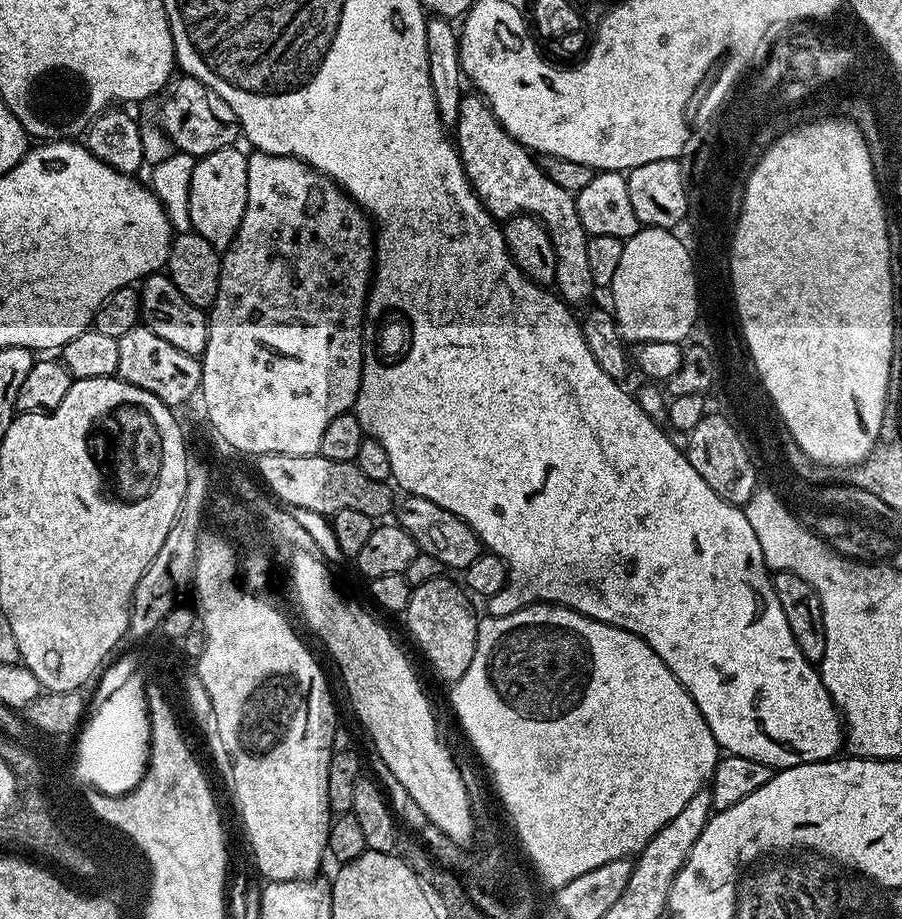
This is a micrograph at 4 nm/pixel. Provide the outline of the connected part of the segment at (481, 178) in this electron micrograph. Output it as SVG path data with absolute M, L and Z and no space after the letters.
M466 94L458 106L458 118L454 125L454 143L457 152L460 153L460 161L466 170L466 178L470 182L472 189L476 191L476 196L484 204L485 210L490 213L498 222L508 220L512 216L532 216L536 220L541 220L554 242L556 251L556 283L555 291L561 300L569 306L576 304L587 305L592 292L596 288L594 277L590 275L590 265L588 264L586 246L588 245L588 232L582 226L582 218L578 218L578 206L575 195L562 186L558 186L551 178L546 178L542 174L537 157L528 149L523 148L514 137L507 132L498 122L498 118L492 113L492 107L479 94Z

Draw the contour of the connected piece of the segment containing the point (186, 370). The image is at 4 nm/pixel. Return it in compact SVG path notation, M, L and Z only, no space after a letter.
M137 326L128 330L126 334L122 334L121 337L116 338L116 341L118 342L116 376L119 379L130 382L134 386L154 394L154 398L158 398L173 410L179 409L179 404L186 403L192 395L195 397L199 393L200 360L182 350L178 350L178 346L170 346L170 342L166 342L166 338L158 338L158 334L154 334L154 330L150 330L147 326Z

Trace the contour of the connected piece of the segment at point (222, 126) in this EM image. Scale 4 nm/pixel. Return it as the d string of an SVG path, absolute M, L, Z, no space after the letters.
M181 75L179 79L167 89L163 97L164 105L160 108L160 120L158 119L159 127L172 143L173 149L177 153L185 152L191 158L199 158L214 154L214 150L233 147L237 143L236 139L239 141L242 136L234 110L230 110L230 106L226 106L226 102L222 102L214 90L193 76Z

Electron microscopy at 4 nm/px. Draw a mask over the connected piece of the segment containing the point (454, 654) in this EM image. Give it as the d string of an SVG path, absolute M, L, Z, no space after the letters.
M444 579L427 580L413 587L406 619L417 646L424 651L433 670L447 682L455 682L462 678L466 666L470 666L470 658L474 658L478 616L468 605L465 589L457 581L456 585L454 581Z

